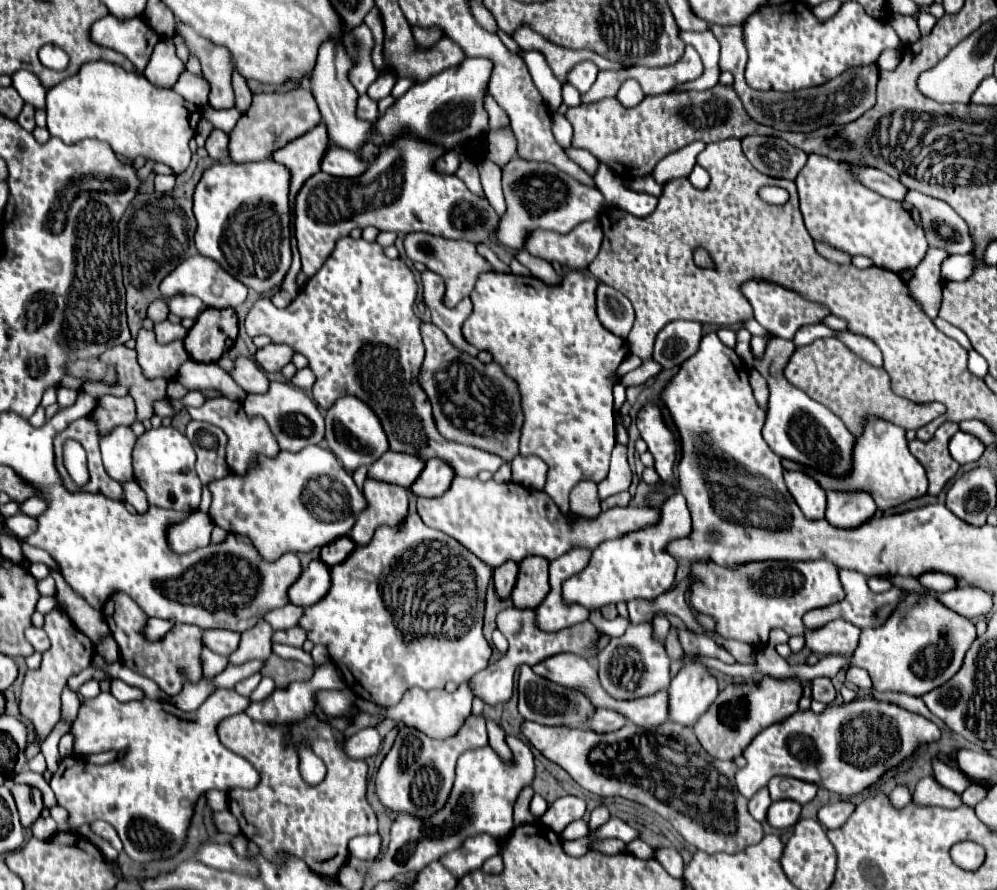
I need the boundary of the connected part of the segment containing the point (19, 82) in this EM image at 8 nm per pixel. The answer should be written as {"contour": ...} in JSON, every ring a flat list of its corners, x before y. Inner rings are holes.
{"contour":[[18,70,12,75,12,86,18,90,22,100,26,104,32,104,34,108,44,108,46,106,46,92,48,88,40,82,40,78,32,72]]}

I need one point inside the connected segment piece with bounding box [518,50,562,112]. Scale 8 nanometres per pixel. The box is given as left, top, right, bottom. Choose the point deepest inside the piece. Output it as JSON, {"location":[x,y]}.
{"location":[551,90]}

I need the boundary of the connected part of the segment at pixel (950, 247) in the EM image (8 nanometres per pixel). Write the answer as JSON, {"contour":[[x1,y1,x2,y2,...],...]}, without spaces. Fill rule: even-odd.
{"contour":[[916,190,908,192,906,202,912,202,920,210,930,246,940,246,948,254,972,252,974,242,970,240,970,228,952,206]]}

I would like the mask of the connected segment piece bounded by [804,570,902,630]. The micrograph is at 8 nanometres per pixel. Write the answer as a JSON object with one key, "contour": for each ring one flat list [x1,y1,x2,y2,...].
{"contour":[[840,570,840,582,842,582,842,588,846,590,844,600,840,600,840,602,836,602,836,604,830,604,830,606,824,606,824,608,810,610,808,614,804,614,804,626,806,626,806,628,814,630,814,628,824,626,824,624,828,624,828,622,832,622,832,620,838,620,838,618,848,620,848,622,852,622,852,624,858,626,858,628,882,626,882,624,886,622,886,618,892,614,892,610,896,608,898,598,900,598,900,592,902,592,900,588,894,586,892,590,888,590,888,592,884,592,884,594,876,594,876,592,872,592,872,590,868,588,866,576,864,576,864,574,856,574,856,570]]}

